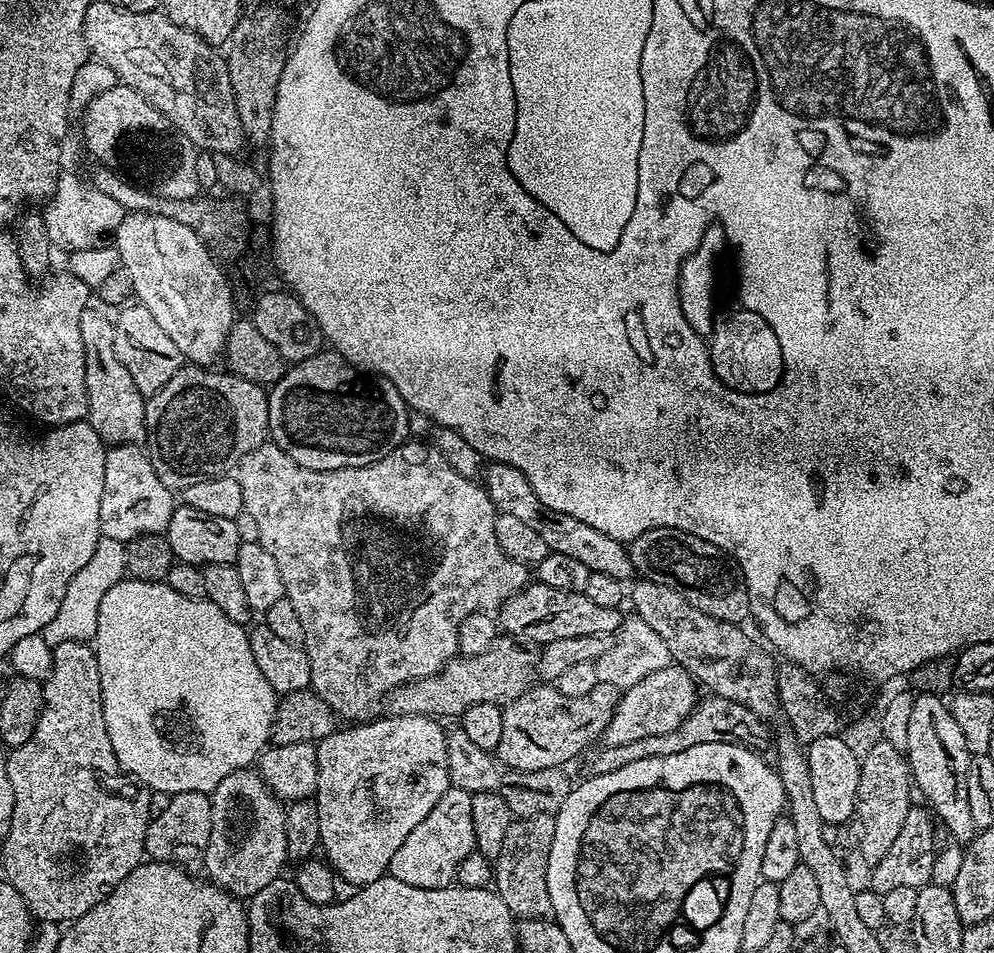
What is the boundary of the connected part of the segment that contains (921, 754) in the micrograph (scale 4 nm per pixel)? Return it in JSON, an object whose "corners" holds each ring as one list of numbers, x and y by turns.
{"corners":[[917,695,910,710,910,726,906,726,906,742,903,751,908,758,908,765,912,771,912,783,926,799,932,803,931,811,937,821,944,820,948,832,956,840,967,842,976,835,978,829,970,814,970,798,966,794,966,774,970,774,970,758,972,753,966,746,966,738,958,722,954,722,951,707,941,697]]}

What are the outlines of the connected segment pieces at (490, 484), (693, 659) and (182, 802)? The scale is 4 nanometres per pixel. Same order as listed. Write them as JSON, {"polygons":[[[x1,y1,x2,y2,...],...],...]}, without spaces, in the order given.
{"polygons":[[[492,462,483,469,482,483,490,502,494,502,497,513,510,514,519,518,526,526,531,526,546,541,549,552,567,554,570,558,582,562,582,566,586,566,591,572,610,574,610,578,618,578,625,582,633,579,632,559,628,557,625,541,610,538,610,534,602,534,602,530,594,530,594,526,586,526,586,522,570,518,570,514,562,514,558,510,542,506,542,498,534,494,534,486,530,486,522,470,509,464]],[[637,579,631,585,628,600,632,602,633,613,666,643,673,661,686,669,701,687,706,686,711,695,736,701,763,720,779,713,777,663,741,625,711,618,691,606,669,584,653,580]],[[183,792,171,797,169,804,148,821,144,851,152,860,196,870,204,863,206,846,212,833,212,798,206,792]]]}

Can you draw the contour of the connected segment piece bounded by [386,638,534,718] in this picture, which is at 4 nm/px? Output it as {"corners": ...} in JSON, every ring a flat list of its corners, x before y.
{"corners":[[497,638,482,654,457,655,442,671,421,680,409,680,407,684,398,686,393,692,388,693,387,715,458,718,466,710,470,710,470,706,478,706,478,702,490,702,501,706,509,704,514,698,528,691,533,683,534,656,532,660,527,650,529,651,523,643,515,639]]}

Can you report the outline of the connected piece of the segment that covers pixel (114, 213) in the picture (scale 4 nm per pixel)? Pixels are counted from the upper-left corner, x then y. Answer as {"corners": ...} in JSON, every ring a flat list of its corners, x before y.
{"corners":[[68,174,57,178,56,189,42,208,50,242,57,249,65,248,68,254,97,247,103,236,111,237,115,233,125,214,124,208,114,198,102,194,102,190,92,187,91,183,84,181,83,184,78,177]]}

